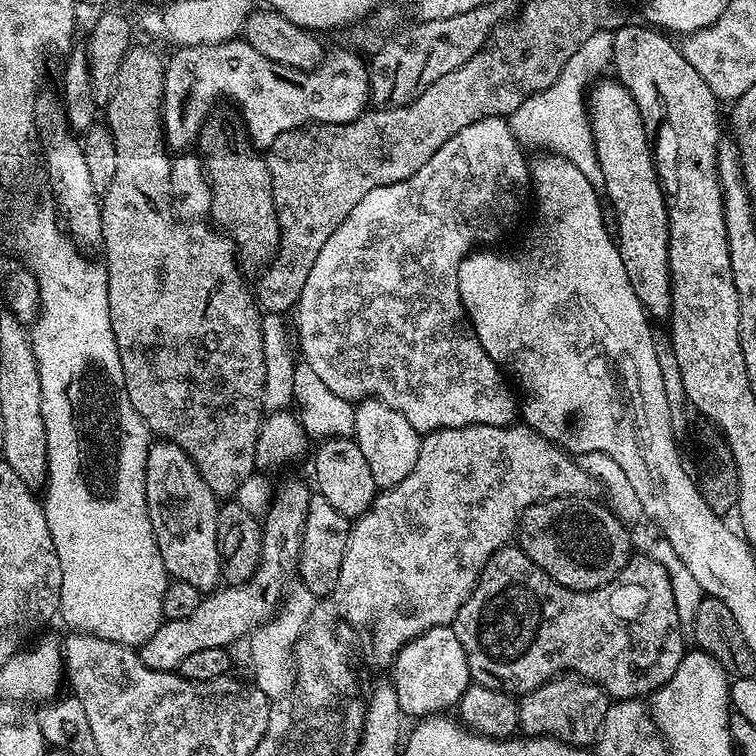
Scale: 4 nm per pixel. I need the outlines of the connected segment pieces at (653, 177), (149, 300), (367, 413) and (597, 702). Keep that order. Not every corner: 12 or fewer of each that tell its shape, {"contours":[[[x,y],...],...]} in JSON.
{"contours":[[[626,86],[586,99],[626,278],[649,317],[672,310],[668,207]],[[165,57],[108,100],[126,394],[218,498],[257,471],[262,319],[232,239],[176,219]],[[378,399],[355,405],[354,439],[377,489],[418,462],[421,433]],[[575,674],[519,697],[519,731],[588,746],[608,693]]]}

